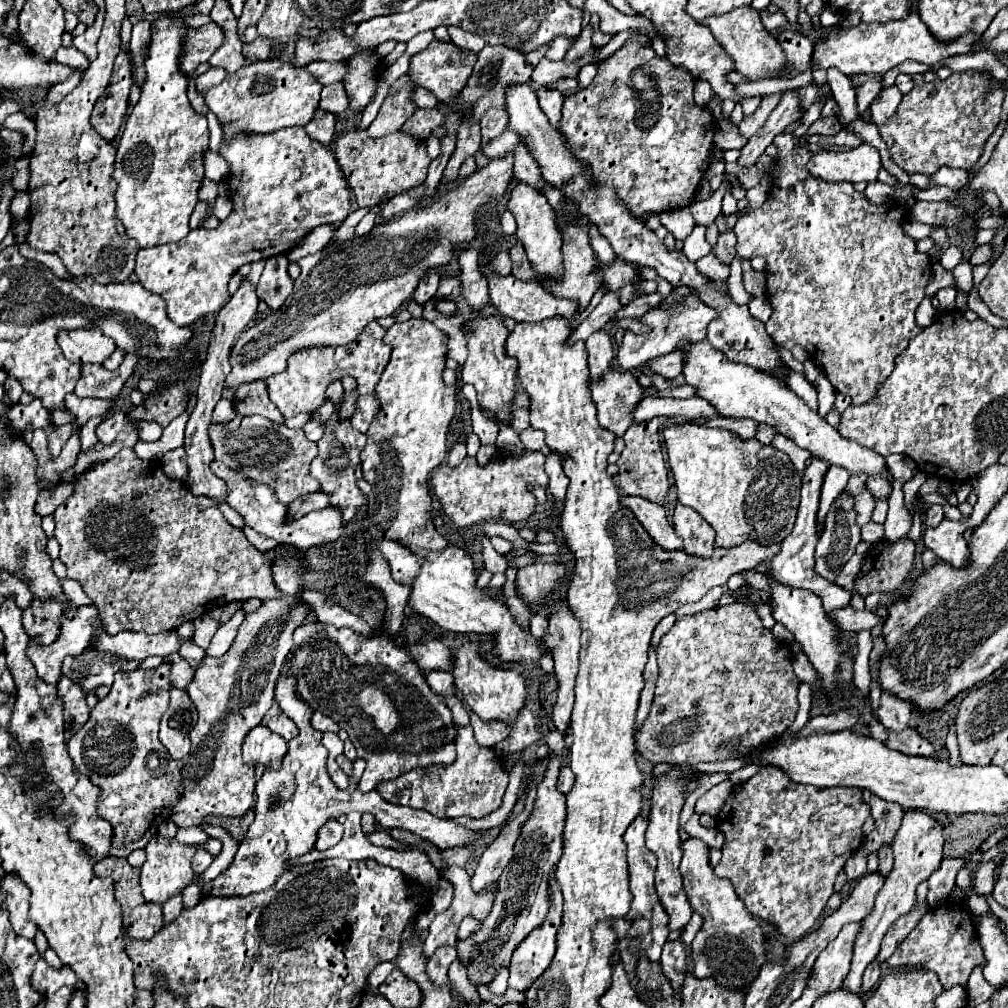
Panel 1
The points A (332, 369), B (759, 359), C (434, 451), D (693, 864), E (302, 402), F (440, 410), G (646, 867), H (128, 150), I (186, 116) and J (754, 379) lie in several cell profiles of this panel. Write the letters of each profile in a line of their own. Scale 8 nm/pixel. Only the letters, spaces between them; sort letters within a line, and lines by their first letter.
A E
B
C F
D
G
H I
J

